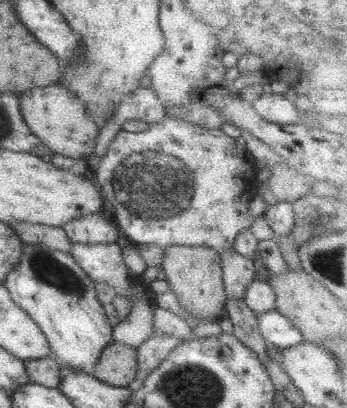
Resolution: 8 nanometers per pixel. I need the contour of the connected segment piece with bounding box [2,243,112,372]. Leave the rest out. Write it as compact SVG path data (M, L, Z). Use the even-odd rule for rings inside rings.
M23 243L18 263L7 272L2 285L9 291L11 300L40 328L50 346L51 354L61 366L76 371L90 371L101 351L112 342L112 326L97 300L94 282L69 253L49 248L44 244Z

